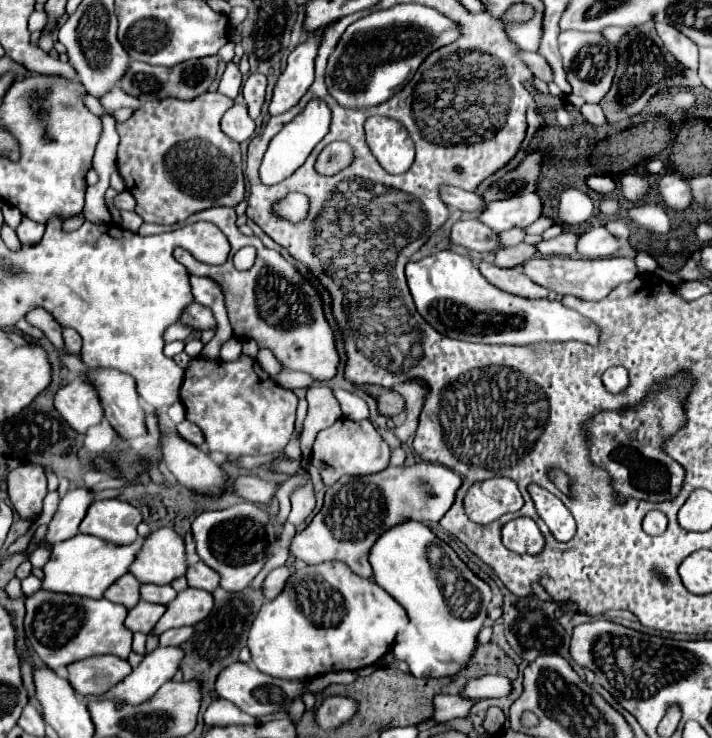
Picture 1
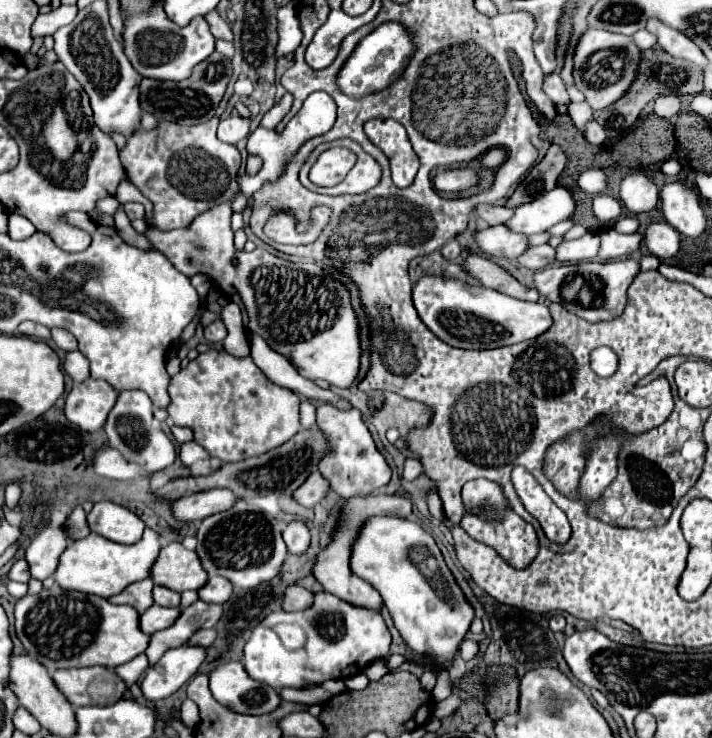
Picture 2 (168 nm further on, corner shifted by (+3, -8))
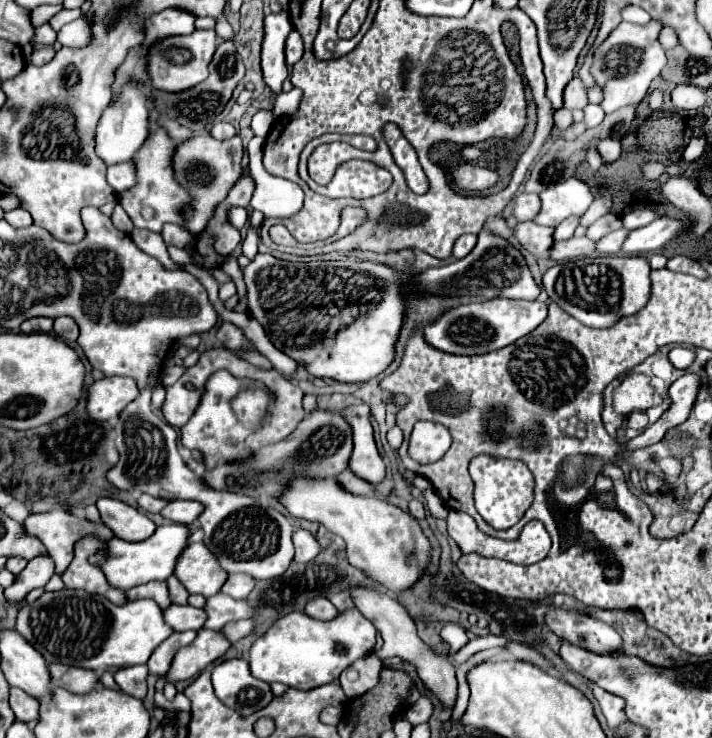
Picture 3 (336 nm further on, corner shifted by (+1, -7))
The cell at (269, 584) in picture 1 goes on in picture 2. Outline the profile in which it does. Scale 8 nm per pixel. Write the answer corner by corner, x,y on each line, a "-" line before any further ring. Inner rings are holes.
291,584
287,586
285,590
285,596
283,596
283,610
285,612
295,612
295,610
301,610
301,608
309,608
309,600
313,598
313,594
297,584

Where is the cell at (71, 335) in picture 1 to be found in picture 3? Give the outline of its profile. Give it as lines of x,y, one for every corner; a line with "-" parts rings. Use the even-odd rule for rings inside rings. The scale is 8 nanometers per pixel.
57,317
53,331
55,335
59,335
63,341
69,341
69,343
75,343
79,337
79,327
71,317

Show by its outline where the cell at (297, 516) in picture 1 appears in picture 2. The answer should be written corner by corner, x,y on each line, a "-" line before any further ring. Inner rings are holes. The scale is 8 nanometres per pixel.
291,520
287,524
287,528
283,530
283,540
285,540
291,554
305,552
309,546
309,540
311,540
307,524
303,520

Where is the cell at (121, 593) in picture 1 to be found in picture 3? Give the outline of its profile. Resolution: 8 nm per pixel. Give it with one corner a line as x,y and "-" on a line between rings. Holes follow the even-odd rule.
149,581
149,583
143,583
143,585
131,587
127,591
127,597
129,597
129,601
135,601
135,599
155,599
163,609
167,609
171,605
169,589
167,589
165,581

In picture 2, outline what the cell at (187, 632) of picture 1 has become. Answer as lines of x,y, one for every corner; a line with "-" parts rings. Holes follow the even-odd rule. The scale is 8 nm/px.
197,630
189,640
187,640
187,646
209,646
211,642
215,640
215,630

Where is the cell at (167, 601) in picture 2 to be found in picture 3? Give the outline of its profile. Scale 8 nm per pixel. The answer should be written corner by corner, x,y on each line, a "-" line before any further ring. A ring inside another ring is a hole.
171,577
171,579
167,579
167,583
169,583
169,591
171,591
171,601
177,603
177,605
187,605
189,593
187,593
187,589
181,585
181,581
179,581
177,577

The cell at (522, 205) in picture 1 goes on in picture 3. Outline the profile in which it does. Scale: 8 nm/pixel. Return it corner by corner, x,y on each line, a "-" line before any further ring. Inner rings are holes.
571,177
561,183
553,183
541,193
541,211
535,217
537,223
557,227
571,215
583,215
593,201
593,193
587,183

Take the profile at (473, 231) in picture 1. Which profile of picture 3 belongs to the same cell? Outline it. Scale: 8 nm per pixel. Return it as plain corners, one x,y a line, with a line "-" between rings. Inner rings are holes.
533,221
519,223
515,227
515,237
527,251
535,255
545,255
553,247
553,227
543,227

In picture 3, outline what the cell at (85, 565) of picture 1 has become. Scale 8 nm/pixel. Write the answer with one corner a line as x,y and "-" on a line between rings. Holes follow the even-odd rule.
171,523
171,525
157,527
155,535
151,535
151,539
145,539
145,541
129,542
113,537
107,545
107,551
111,553
111,557
103,563
101,561
103,551
98,551
90,557
90,563
103,569
103,573
107,575
107,581
113,587
119,587
125,591
131,587
137,587
139,583
147,583
147,581
155,581
155,579
165,581
167,577
171,577
175,573
177,559
183,553
183,549
187,547
189,535
191,535
191,531
187,525

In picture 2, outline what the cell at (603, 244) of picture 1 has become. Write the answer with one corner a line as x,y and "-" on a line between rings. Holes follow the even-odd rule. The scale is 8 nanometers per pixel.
613,228
601,232
601,246
599,246
599,260
617,260
625,258
639,250
641,234
619,234

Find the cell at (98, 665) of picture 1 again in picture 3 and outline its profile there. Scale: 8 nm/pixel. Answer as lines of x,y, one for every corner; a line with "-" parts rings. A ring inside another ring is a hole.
51,663
49,665
49,673
51,673
51,685
63,687
69,693
77,693
77,695
95,689
95,685
99,681
93,671
87,671
87,669
81,669
81,667
63,665
63,663

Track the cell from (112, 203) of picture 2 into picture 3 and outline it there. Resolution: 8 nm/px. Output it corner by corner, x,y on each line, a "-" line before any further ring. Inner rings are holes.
117,205
115,207
115,211
113,211
113,215
111,215
111,221
113,221
113,225
119,229
119,231
123,231
123,233
131,233
131,229
133,229
133,223
131,223
131,219
129,219
129,215
125,213
125,209
121,207
121,205

